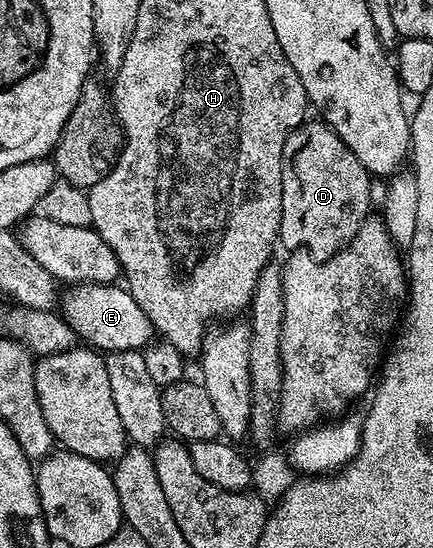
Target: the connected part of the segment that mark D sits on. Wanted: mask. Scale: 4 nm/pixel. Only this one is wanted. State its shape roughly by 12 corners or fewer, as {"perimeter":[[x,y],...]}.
{"perimeter":[[320,120],[283,144],[280,245],[322,260],[366,218],[371,175]]}

